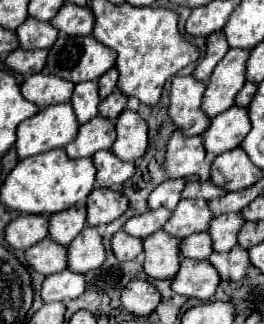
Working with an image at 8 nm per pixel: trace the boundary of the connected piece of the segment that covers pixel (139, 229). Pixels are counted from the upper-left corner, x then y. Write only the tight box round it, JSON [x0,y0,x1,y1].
[124,209,170,239]

